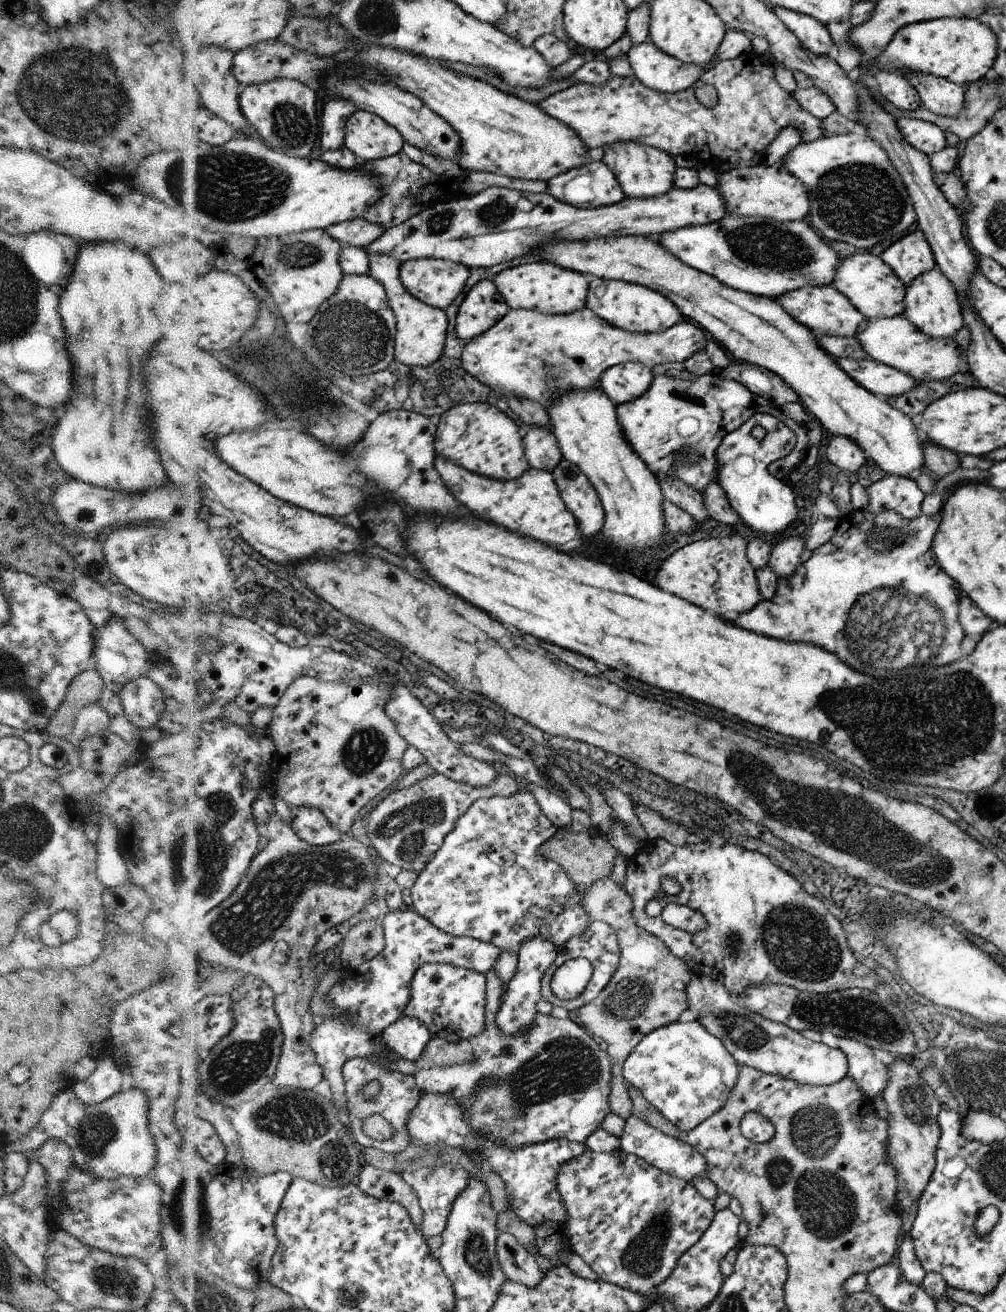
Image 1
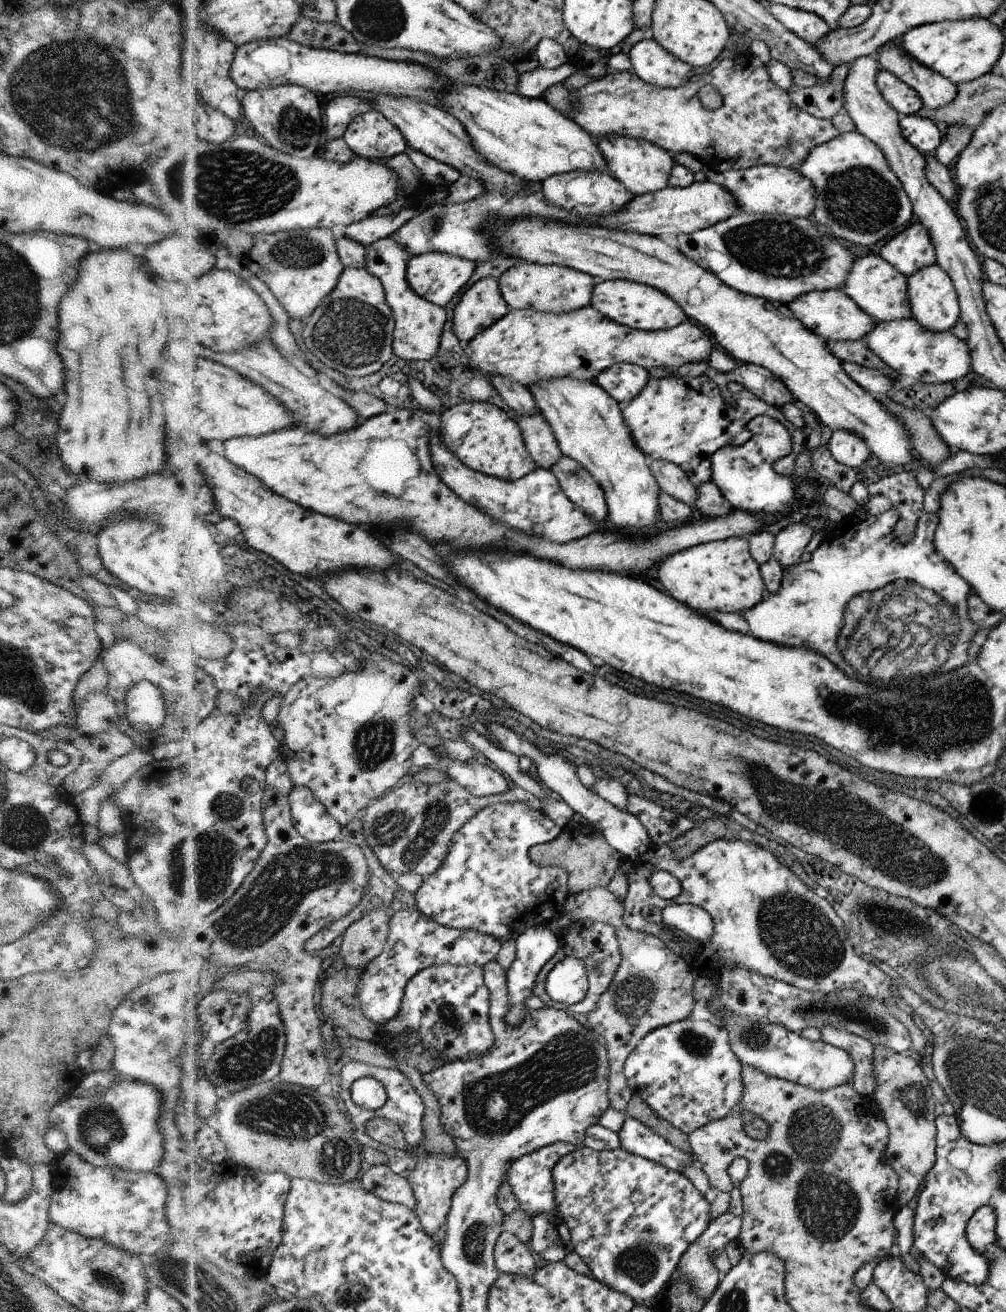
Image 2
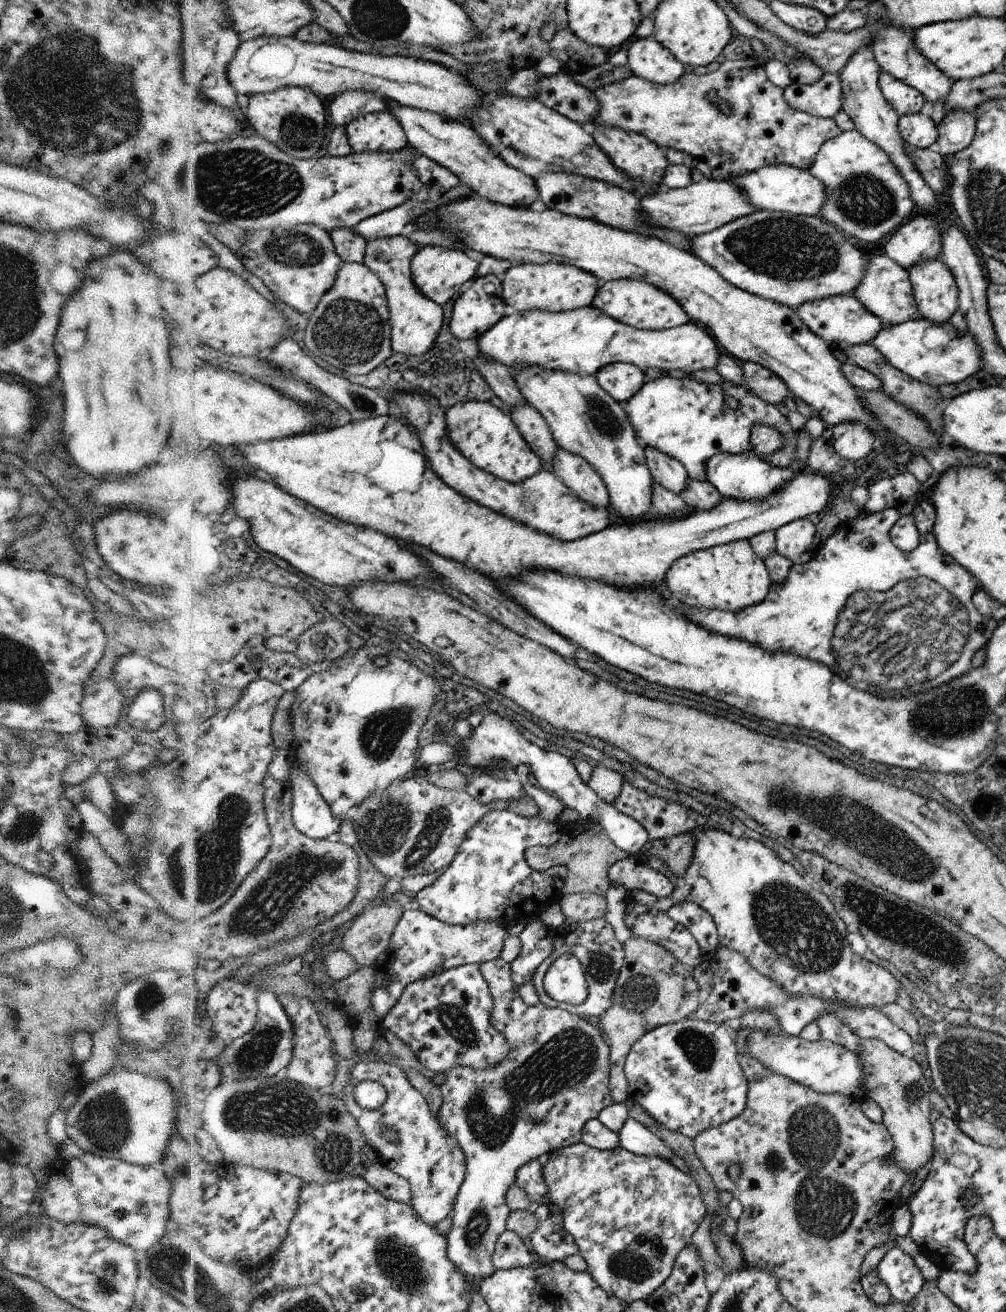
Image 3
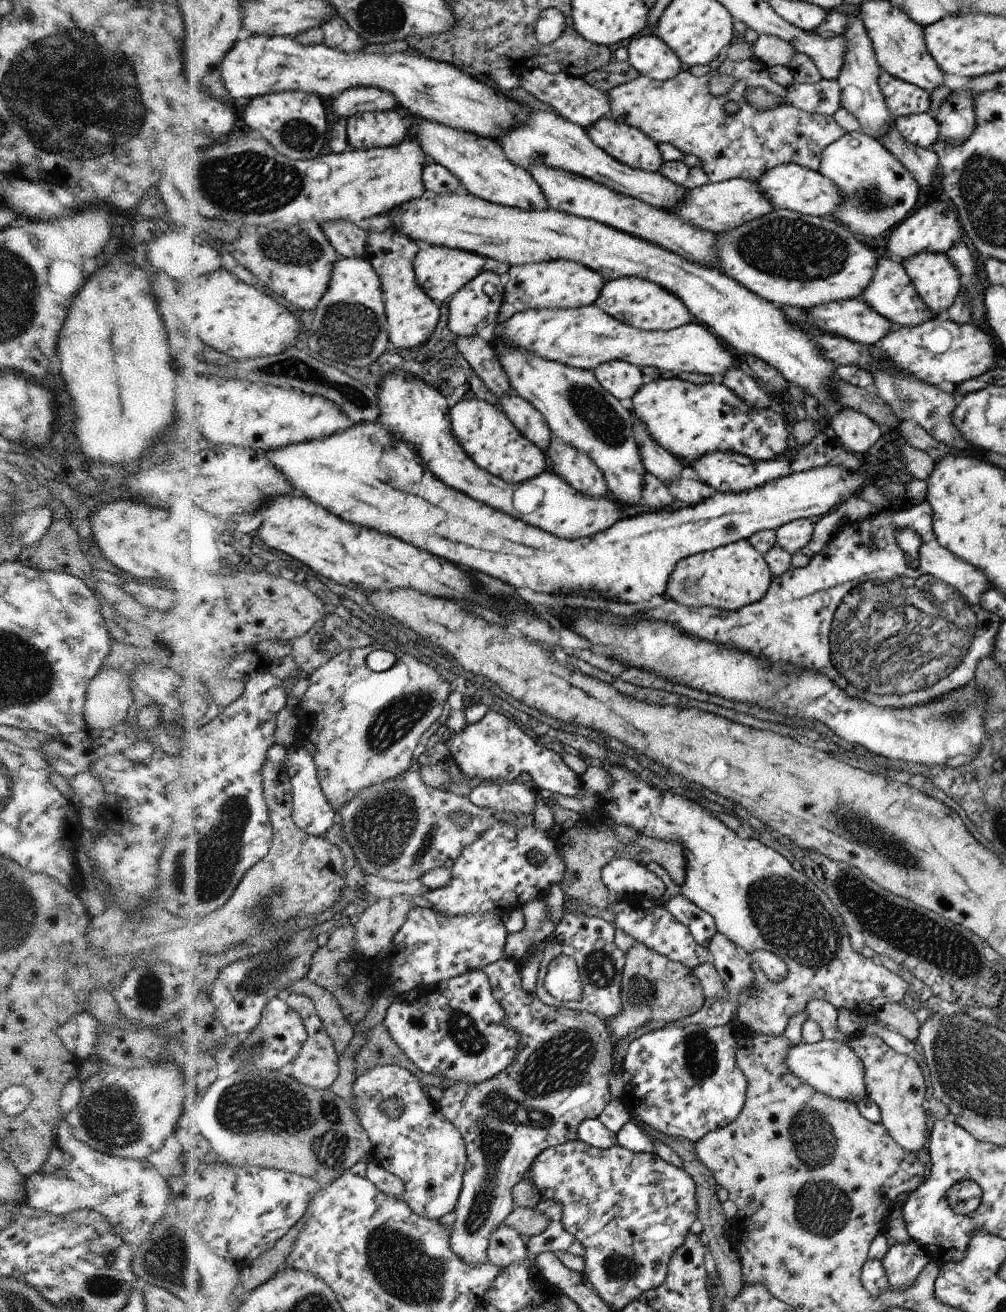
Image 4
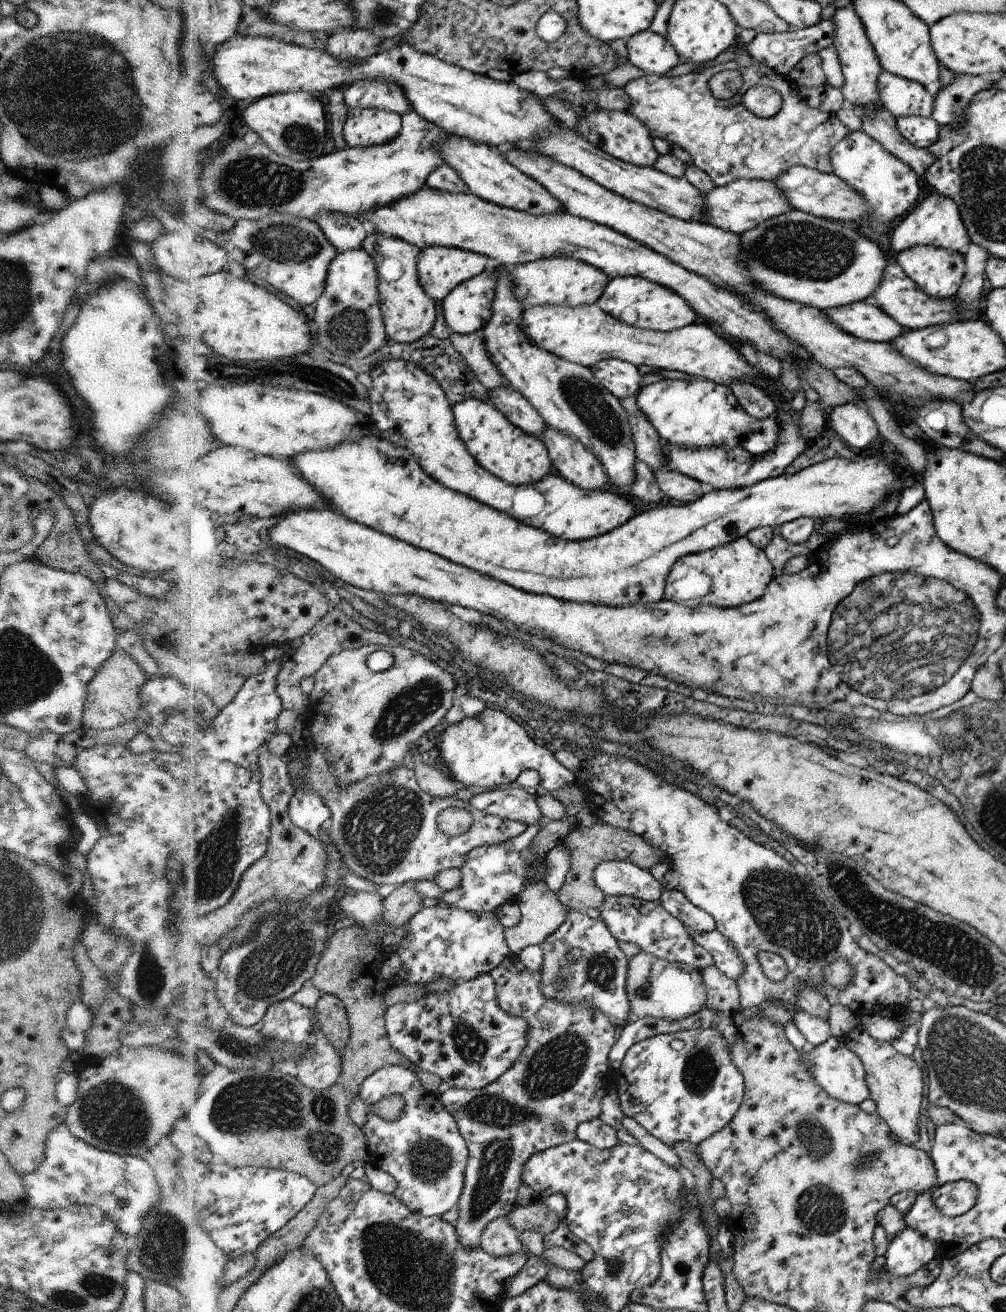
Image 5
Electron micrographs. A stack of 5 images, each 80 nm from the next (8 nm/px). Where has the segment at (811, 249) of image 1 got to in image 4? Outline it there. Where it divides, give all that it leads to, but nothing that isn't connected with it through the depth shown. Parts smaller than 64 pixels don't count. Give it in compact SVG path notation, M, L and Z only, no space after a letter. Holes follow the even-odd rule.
M778 208L770 214L719 234L717 249L719 268L727 277L775 305L790 305L805 310L819 304L860 298L873 282L878 262L876 252L860 242L852 230L832 216L813 217Z

